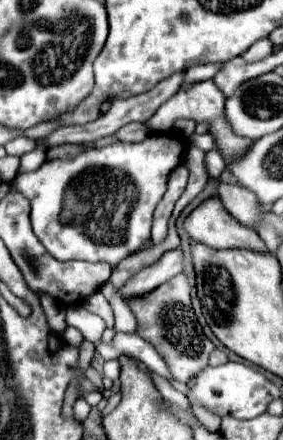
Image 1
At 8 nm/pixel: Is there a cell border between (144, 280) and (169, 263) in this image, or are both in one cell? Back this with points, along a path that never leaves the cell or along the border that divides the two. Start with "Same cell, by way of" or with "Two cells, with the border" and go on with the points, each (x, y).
Same cell, by way of (156, 274)

